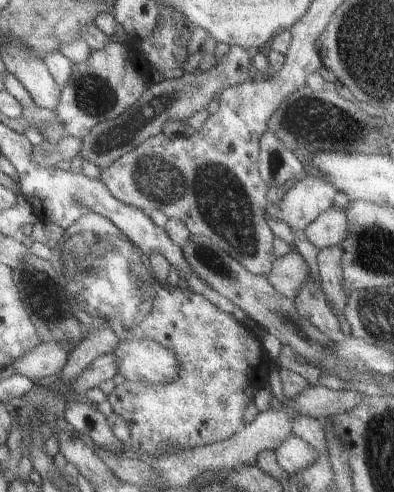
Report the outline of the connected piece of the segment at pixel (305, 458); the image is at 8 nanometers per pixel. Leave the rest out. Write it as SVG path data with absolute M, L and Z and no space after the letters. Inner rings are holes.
M290 433L280 443L280 446L274 449L274 454L278 466L292 476L299 470L312 466L318 452L308 442Z

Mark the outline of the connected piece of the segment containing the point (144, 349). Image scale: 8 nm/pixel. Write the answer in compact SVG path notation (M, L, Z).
M120 339L112 354L118 362L118 380L168 384L180 376L172 350L152 339Z

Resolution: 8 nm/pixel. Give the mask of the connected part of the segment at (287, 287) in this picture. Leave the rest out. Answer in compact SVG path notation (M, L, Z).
M291 250L276 259L274 266L266 275L268 282L280 292L284 298L296 298L302 284L310 278L308 264L298 251Z

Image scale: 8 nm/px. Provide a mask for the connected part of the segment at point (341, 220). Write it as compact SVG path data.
M330 207L305 228L304 234L311 244L323 249L339 245L347 236L347 228L346 212Z

